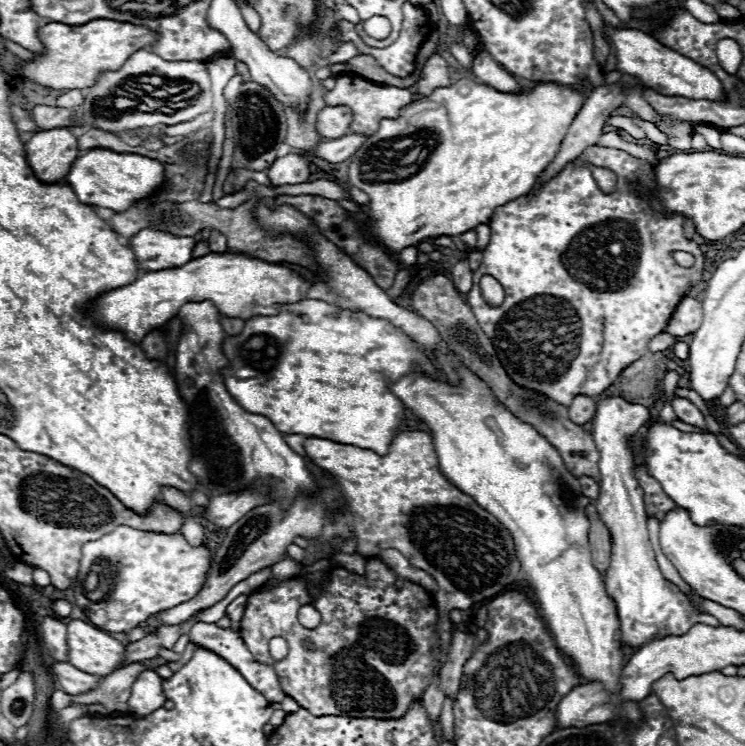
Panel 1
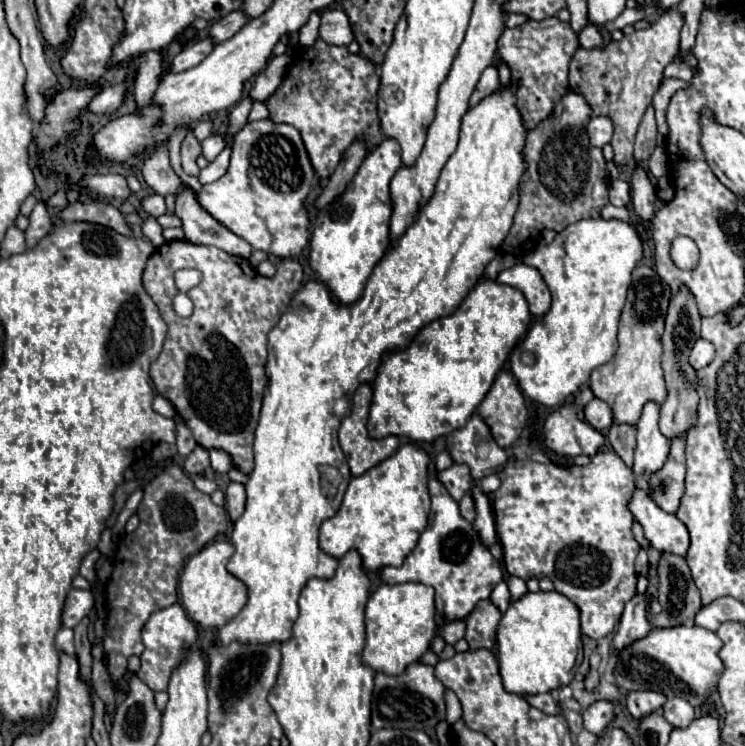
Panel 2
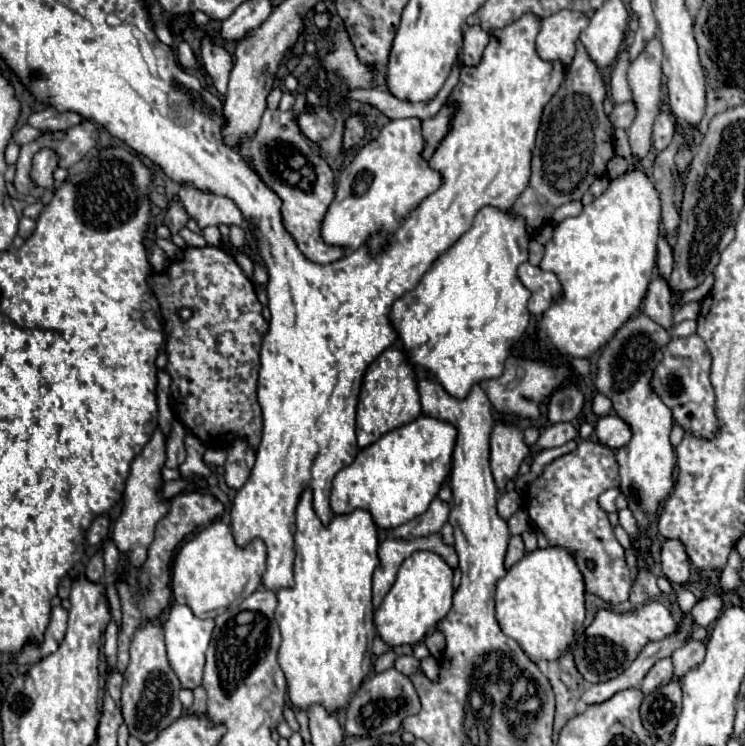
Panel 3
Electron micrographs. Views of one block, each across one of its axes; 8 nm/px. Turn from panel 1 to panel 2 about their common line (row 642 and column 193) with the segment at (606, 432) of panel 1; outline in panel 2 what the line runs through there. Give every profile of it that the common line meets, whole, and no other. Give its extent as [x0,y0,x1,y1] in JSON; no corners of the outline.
[138,604,198,692]

